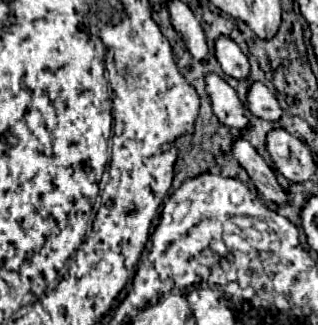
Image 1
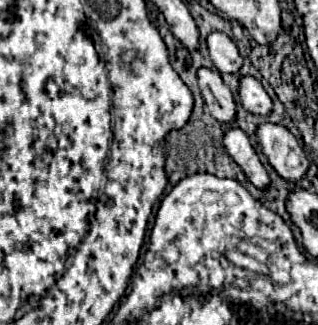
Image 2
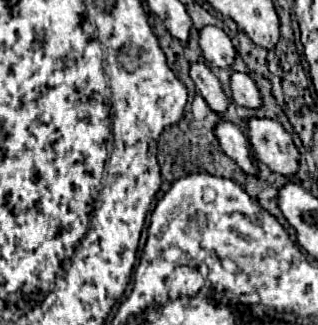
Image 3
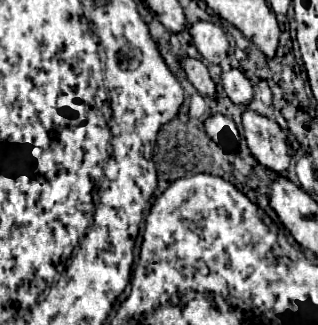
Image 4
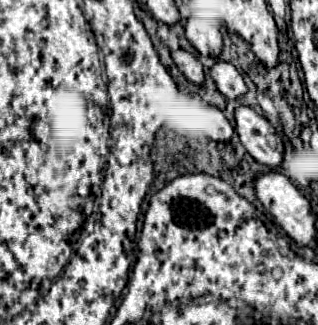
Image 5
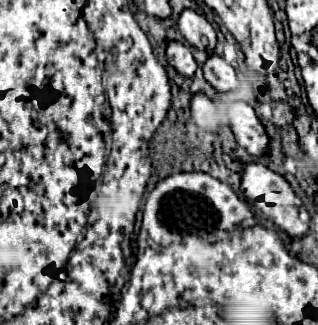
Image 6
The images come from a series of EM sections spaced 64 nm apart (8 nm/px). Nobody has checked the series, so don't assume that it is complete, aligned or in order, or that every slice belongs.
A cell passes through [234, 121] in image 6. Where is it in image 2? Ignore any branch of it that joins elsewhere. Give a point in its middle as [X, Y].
[285, 153]

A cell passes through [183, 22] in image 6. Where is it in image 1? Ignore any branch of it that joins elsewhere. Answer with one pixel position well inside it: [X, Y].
[234, 64]

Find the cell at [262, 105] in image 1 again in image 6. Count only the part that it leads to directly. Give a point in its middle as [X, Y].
[220, 74]

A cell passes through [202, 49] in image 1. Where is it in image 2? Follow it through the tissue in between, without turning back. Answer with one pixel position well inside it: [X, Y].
[183, 26]

